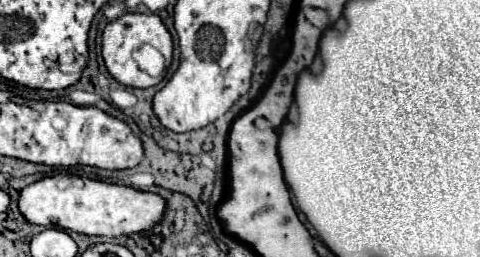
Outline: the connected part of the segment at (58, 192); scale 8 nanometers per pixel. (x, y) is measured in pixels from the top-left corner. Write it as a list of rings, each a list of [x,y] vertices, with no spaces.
[[[54,175],[34,181],[20,191],[18,211],[32,225],[62,227],[84,235],[118,237],[152,229],[164,215],[166,203],[160,195],[144,193],[132,187],[92,181],[78,175]]]

